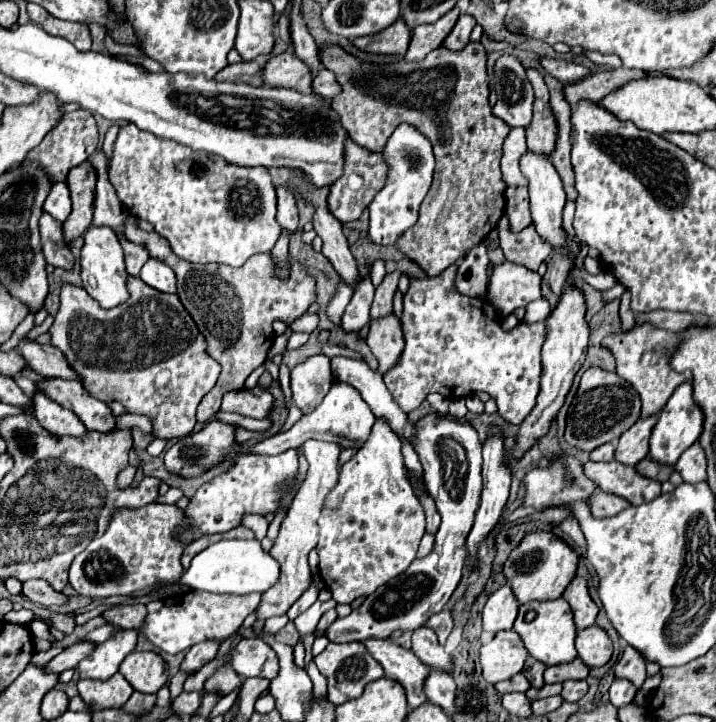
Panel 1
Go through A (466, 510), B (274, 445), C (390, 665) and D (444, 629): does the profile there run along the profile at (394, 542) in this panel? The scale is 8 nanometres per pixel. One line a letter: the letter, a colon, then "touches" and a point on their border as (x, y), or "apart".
A: touches (391, 579)
B: touches (369, 436)
C: apart
D: apart

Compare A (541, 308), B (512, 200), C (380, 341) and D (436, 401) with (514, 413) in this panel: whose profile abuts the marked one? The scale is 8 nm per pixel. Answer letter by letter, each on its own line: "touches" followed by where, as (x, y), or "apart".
A: touches (533, 321)
B: apart
C: touches (403, 348)
D: touches (439, 393)

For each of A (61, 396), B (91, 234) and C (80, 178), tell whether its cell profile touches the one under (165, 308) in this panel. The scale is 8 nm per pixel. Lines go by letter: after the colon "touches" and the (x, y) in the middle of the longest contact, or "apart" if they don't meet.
A: touches (91, 394)
B: touches (112, 307)
C: apart

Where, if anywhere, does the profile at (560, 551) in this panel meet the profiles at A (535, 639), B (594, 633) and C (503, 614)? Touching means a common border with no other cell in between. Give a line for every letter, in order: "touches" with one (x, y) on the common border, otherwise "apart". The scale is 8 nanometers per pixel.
A: touches (541, 600)
B: apart
C: touches (514, 593)

